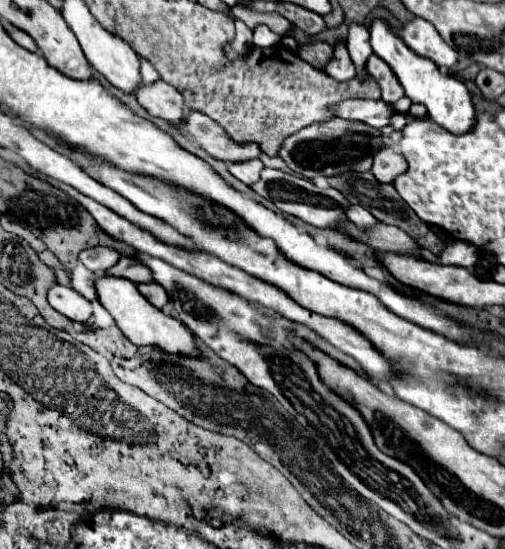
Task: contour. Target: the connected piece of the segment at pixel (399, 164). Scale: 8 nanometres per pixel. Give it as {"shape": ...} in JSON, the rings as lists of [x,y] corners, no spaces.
{"shape":[[[381,148],[379,152],[377,152],[377,158],[375,158],[375,162],[373,162],[373,174],[377,176],[377,180],[379,182],[393,182],[399,174],[403,174],[407,170],[407,162],[405,162],[405,158],[399,154],[399,152],[395,152],[393,148]]]}

